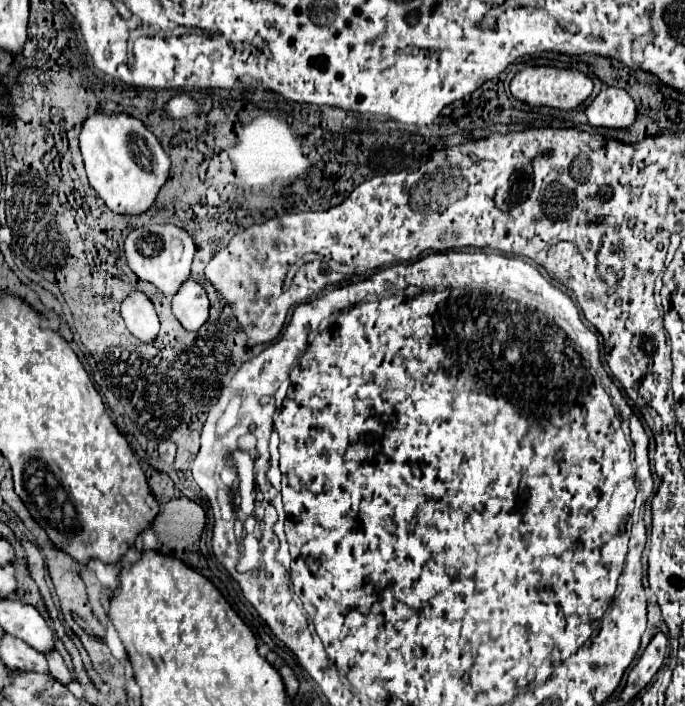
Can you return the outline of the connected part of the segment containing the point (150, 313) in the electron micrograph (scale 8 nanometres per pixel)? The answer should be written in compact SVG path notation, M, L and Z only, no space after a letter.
M134 290L122 302L122 318L128 330L142 342L152 342L160 330L160 320L146 292Z

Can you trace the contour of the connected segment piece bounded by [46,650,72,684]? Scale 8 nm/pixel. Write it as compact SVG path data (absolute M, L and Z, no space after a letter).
M52 650L50 654L46 654L46 660L48 660L48 670L50 670L50 674L52 674L54 678L58 678L62 684L68 684L68 682L72 680L70 670L66 668L62 656L60 656L56 650Z

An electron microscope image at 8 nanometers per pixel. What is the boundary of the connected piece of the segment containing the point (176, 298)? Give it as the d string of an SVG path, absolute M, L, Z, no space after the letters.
M192 278L172 296L172 312L186 330L198 330L208 320L208 306L206 290Z

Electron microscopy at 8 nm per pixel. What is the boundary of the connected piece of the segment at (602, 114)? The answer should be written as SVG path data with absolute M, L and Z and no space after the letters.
M606 86L584 110L594 128L628 128L636 118L636 106L624 88Z

